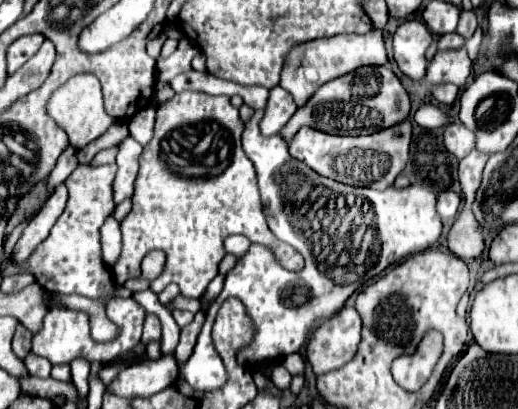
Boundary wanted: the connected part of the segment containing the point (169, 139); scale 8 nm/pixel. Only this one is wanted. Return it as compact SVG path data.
M181 92L157 108L155 136L149 146L143 148L143 154L139 157L140 166L131 198L131 212L121 222L123 252L113 266L113 276L119 286L129 278L141 276L141 260L147 252L163 250L167 254L165 270L157 280L151 282L151 290L161 292L167 284L175 282L183 296L200 299L207 284L217 276L217 266L225 256L223 240L229 234L245 234L251 242L271 248L279 264L287 270L297 272L305 266L303 256L289 244L277 240L267 228L257 188L257 172L241 148L243 128L245 126L239 110L231 106L229 98L213 98L209 94L195 92L195 101L191 101L191 92Z

